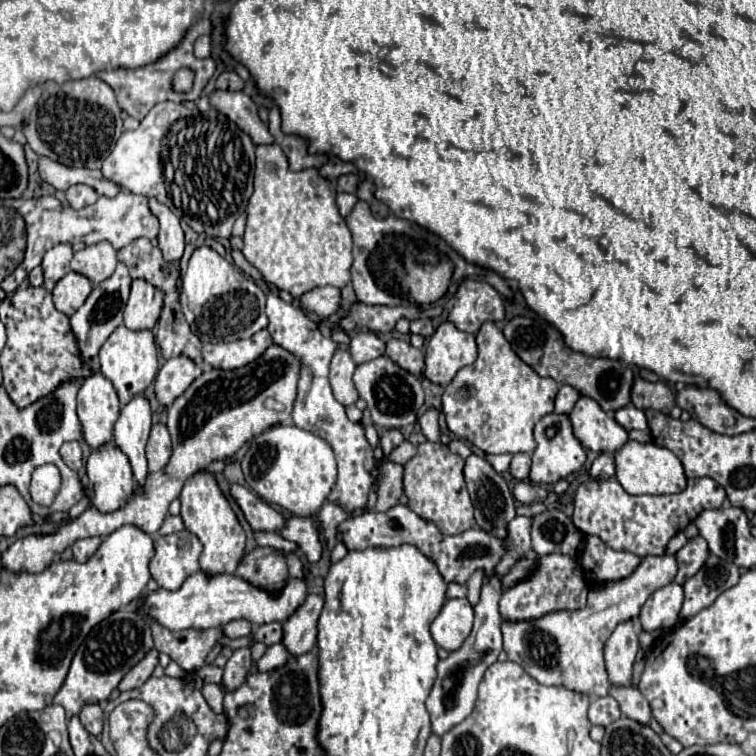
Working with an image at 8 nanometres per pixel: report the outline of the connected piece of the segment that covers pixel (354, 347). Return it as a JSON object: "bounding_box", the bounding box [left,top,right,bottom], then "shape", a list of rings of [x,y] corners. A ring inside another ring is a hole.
{"bounding_box":[350,331,384,363],"shape":[[[362,331],[356,333],[350,341],[350,355],[354,363],[366,363],[384,353],[384,341],[372,333],[372,331]]]}

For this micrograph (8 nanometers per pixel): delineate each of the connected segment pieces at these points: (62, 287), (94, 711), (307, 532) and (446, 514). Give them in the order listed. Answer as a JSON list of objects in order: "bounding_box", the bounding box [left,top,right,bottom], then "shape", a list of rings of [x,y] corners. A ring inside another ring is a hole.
[{"bounding_box":[52,271,92,315],"shape":[[[70,271],[68,275],[64,275],[54,291],[52,291],[52,299],[54,299],[54,307],[58,311],[62,311],[64,315],[74,315],[74,311],[86,301],[86,297],[92,291],[92,281],[86,279],[80,273]]]},{"bounding_box":[80,705,102,737],"shape":[[[84,705],[82,713],[80,713],[80,721],[90,735],[98,737],[102,733],[102,709],[100,709],[100,705]]]},{"bounding_box":[278,515,322,563],"shape":[[[292,515],[284,521],[284,527],[278,531],[280,537],[294,541],[298,545],[298,551],[306,557],[308,563],[318,563],[322,557],[322,543],[320,533],[316,527],[316,521],[312,517]]]},{"bounding_box":[404,441,474,535],"shape":[[[424,441],[418,445],[418,453],[404,465],[404,493],[408,507],[426,521],[438,525],[444,535],[456,535],[468,531],[474,525],[472,501],[464,481],[464,459],[452,453],[442,443]]]}]

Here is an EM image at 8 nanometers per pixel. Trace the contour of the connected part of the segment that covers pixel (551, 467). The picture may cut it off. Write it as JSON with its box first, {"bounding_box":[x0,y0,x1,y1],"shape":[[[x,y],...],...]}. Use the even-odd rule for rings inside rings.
{"bounding_box":[530,413,586,483],"shape":[[[558,413],[544,415],[534,427],[534,439],[538,443],[536,451],[532,453],[532,471],[530,471],[530,481],[534,483],[558,483],[560,479],[566,479],[570,473],[578,471],[586,463],[586,451],[572,435],[568,415]]]}

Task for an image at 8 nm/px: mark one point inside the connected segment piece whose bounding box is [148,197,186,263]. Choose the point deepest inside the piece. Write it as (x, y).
(171, 237)

